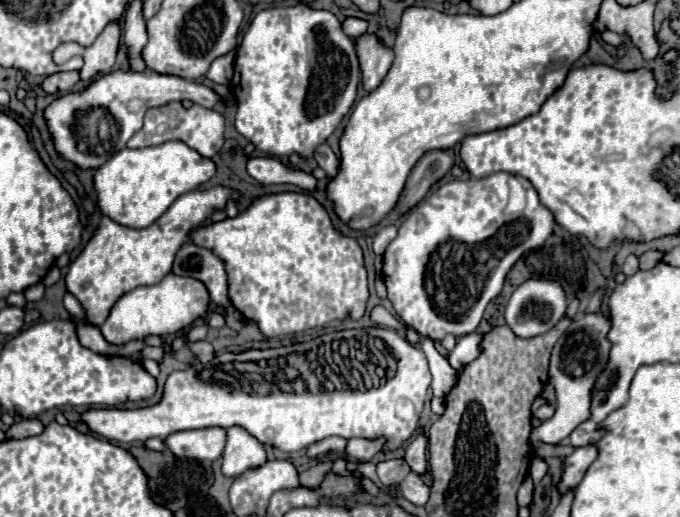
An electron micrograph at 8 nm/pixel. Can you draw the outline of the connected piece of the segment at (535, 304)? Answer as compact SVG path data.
M531 278L527 282L523 282L511 296L507 310L505 310L505 320L507 326L521 338L529 338L529 336L537 336L537 334L545 334L547 330L551 330L563 316L567 310L567 300L565 300L565 292L561 288L559 282L549 282L543 278Z

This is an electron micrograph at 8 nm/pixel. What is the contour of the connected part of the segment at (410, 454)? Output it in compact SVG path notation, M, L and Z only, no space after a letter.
M417 434L405 448L405 460L413 472L427 472L427 438L423 434Z

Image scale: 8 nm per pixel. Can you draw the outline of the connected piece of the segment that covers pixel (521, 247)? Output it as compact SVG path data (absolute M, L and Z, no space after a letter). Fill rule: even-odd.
M497 172L497 174L491 174L491 176L481 178L481 180L477 180L477 178L467 178L467 180L453 180L453 182L447 182L447 184L443 184L437 192L433 192L421 206L415 206L415 208L409 212L405 224L399 226L397 238L389 244L389 248L387 248L385 254L383 254L383 280L385 280L385 284L387 284L389 302L393 304L395 312L401 316L401 320L403 320L409 328L417 330L417 332L423 334L423 336L429 336L431 340L443 340L447 334L453 334L455 338L465 336L465 334L471 334L471 332L477 330L477 326L479 326L479 322L481 322L481 318L483 318L483 312L485 312L487 304L489 304L493 298L499 296L499 292L501 292L501 288L503 288L503 284L505 284L505 278L507 278L509 270L515 266L515 262L517 262L527 250L539 248L539 246L555 232L555 228L557 228L557 224L555 224L555 220L553 220L553 214L539 202L539 196L537 196L535 188L533 188L531 182L525 180L523 176L515 176L515 174L507 174L507 172ZM515 184L519 184L519 186L523 188L523 190L521 190L523 194L515 194L515 190L513 190Z

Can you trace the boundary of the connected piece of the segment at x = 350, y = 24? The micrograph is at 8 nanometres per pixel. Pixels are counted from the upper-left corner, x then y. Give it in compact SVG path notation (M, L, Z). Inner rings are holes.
M347 18L345 24L343 24L343 32L349 38L353 38L353 40L361 38L365 34L365 30L367 30L367 22L365 20L359 20L359 18Z

